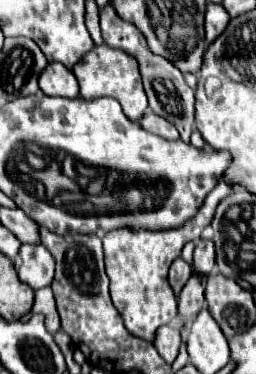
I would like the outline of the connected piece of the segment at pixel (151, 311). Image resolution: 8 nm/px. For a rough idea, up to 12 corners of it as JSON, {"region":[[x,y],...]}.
{"region":[[224,178],[180,230],[110,230],[110,296],[152,340],[178,316],[168,268],[232,192]]}

